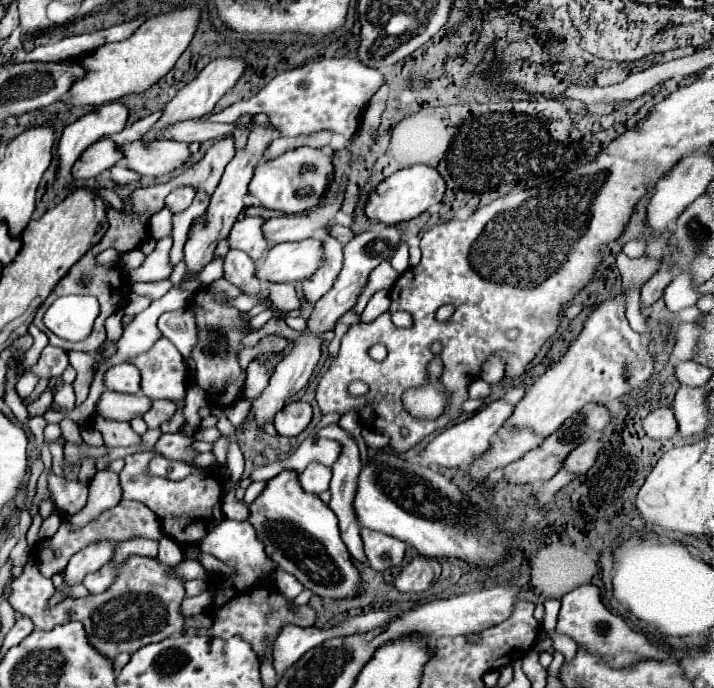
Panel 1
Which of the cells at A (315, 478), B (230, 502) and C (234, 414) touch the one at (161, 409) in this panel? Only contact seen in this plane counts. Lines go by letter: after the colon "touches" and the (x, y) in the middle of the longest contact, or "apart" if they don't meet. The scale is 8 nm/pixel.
A: apart
B: apart
C: apart

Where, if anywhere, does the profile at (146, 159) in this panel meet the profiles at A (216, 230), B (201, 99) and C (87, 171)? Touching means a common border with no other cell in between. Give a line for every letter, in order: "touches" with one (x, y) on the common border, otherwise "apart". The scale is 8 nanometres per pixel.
A: apart
B: touches (152, 142)
C: touches (122, 153)

